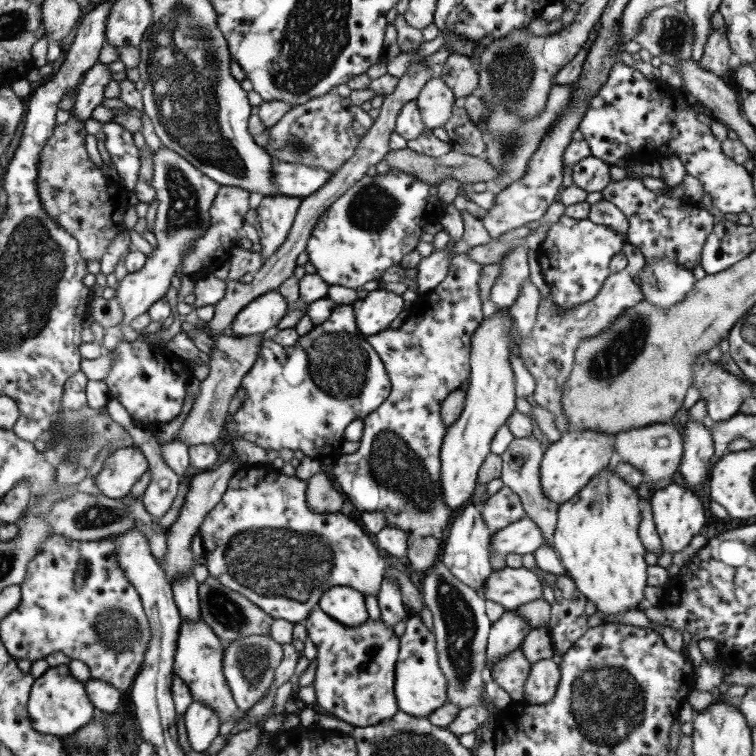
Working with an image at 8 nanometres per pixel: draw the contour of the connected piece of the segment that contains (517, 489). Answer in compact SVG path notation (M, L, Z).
M533 437L514 438L500 456L502 466L499 480L502 481L503 486L507 486L518 497L525 516L537 524L537 528L543 532L541 536L545 538L545 544L552 548L553 541L551 540L553 540L553 530L559 505L550 502L543 495L539 485L538 469L544 449Z

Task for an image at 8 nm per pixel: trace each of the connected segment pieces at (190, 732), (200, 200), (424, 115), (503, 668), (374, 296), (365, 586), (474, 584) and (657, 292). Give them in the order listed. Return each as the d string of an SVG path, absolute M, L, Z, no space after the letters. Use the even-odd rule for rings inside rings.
M192 702L185 709L183 722L187 740L191 750L195 752L207 750L210 742L218 735L219 719L217 719L217 713L201 702Z
M159 147L152 152L153 173L151 188L155 191L154 199L157 202L153 233L156 247L145 258L145 262L137 272L127 273L115 290L115 298L123 317L114 327L104 330L101 340L101 351L113 350L119 342L123 342L121 329L129 326L129 322L146 312L151 304L165 296L171 276L181 268L183 253L193 246L193 239L203 235L208 228L209 207L217 194L218 185L214 180L207 178L188 160L183 159L167 147Z
M439 77L430 78L414 98L425 128L432 130L449 119L455 102L451 90Z
M521 644L519 648L515 648L513 652L505 654L495 660L495 664L491 666L491 680L507 692L512 703L523 704L523 684L527 680L531 664L525 660L525 656L521 654Z
M382 288L362 294L351 305L357 330L365 336L385 330L403 310L401 295Z
M265 463L260 466L243 466L238 469L227 484L227 489L222 495L220 502L213 506L199 525L198 535L200 536L201 544L204 550L202 559L203 564L207 567L209 575L217 578L223 586L245 596L255 606L259 607L265 614L268 614L272 619L281 618L287 622L297 623L303 622L312 608L317 605L317 600L321 593L331 587L351 587L353 590L359 591L363 596L375 595L379 590L380 582L384 578L385 564L377 554L377 546L372 537L368 535L360 524L350 519L346 510L333 512L333 514L317 514L306 508L304 491L306 490L306 482L295 476L283 475L279 469L273 468L271 464Z
M466 504L461 509L461 513L449 523L445 532L445 541L441 546L439 561L443 567L459 582L463 582L465 586L469 586L477 592L483 588L487 576L492 574L487 548L490 535L491 532L487 530L485 523L481 520L479 509Z
M667 258L647 260L637 276L642 298L663 309L685 299L685 293L695 283L691 270L677 266Z

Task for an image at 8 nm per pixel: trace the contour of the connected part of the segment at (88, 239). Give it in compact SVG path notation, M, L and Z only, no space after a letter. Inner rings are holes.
M69 116L53 132L39 151L37 161L37 196L46 216L78 241L81 258L99 262L111 239L125 230L123 212L129 206L129 196L121 182L114 182L97 167L85 151L84 121Z

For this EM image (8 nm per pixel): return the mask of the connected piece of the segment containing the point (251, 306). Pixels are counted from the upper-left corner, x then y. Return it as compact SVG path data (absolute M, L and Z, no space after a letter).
M276 290L267 291L251 299L230 322L235 336L262 334L277 326L286 313L287 301Z

